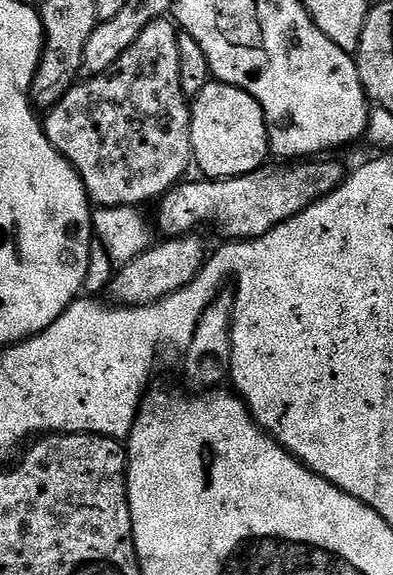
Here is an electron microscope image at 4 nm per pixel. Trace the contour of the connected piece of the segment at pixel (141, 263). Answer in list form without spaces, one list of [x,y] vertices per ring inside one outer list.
[[[189,234],[161,239],[161,244],[153,243],[129,265],[115,269],[111,299],[125,308],[141,308],[189,287],[195,281],[192,279],[204,268],[204,244],[198,236]]]

